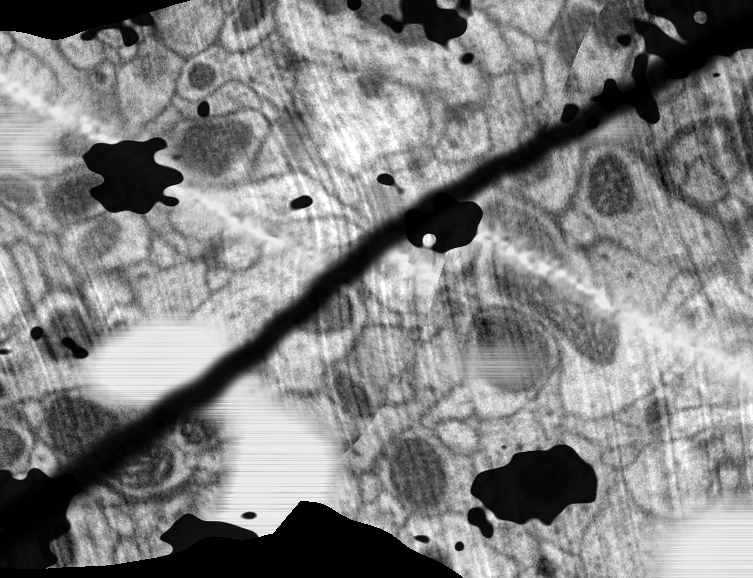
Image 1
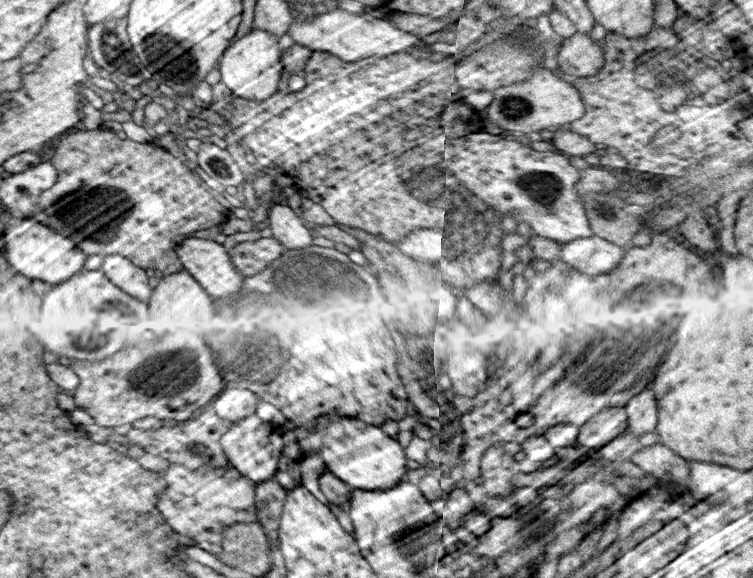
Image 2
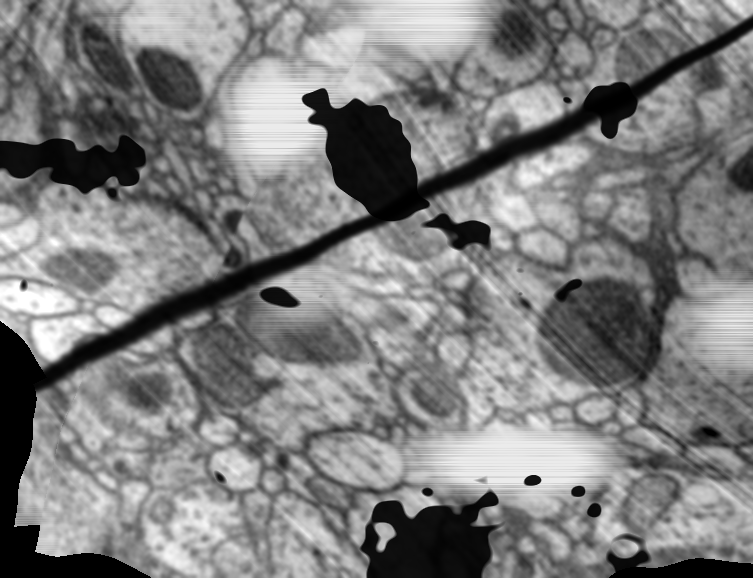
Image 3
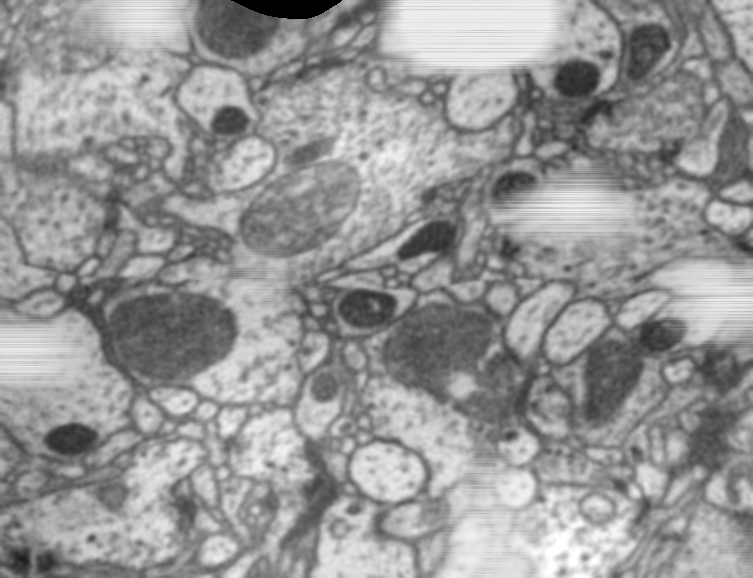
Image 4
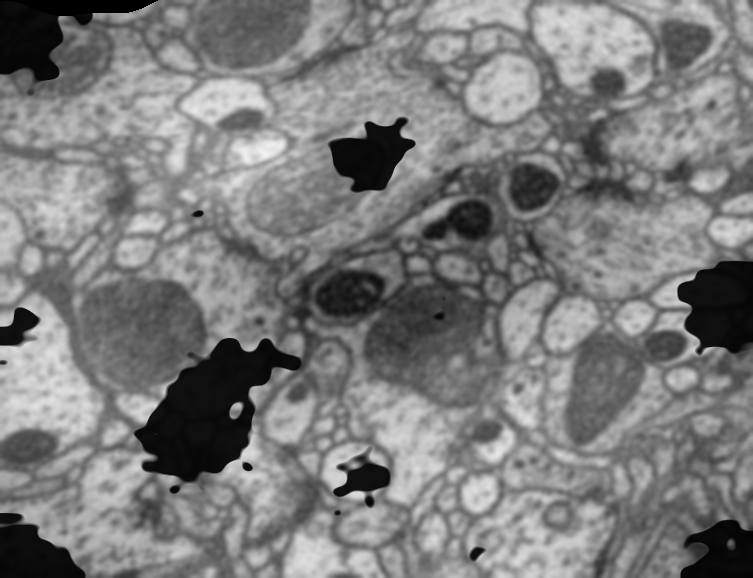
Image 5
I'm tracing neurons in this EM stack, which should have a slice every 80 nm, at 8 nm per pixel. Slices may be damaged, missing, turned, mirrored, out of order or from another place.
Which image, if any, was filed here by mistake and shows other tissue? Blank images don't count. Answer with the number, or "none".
1

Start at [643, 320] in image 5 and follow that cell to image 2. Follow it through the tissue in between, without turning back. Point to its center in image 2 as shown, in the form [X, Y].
[129, 278]

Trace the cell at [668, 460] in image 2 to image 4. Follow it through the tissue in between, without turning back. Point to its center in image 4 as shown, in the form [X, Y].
[104, 455]

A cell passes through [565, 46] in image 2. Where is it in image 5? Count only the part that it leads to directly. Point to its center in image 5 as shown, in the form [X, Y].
[178, 56]

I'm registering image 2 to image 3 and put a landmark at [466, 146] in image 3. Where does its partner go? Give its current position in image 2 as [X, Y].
[476, 126]

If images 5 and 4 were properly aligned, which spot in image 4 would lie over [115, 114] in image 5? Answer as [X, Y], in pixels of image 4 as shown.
[125, 102]

